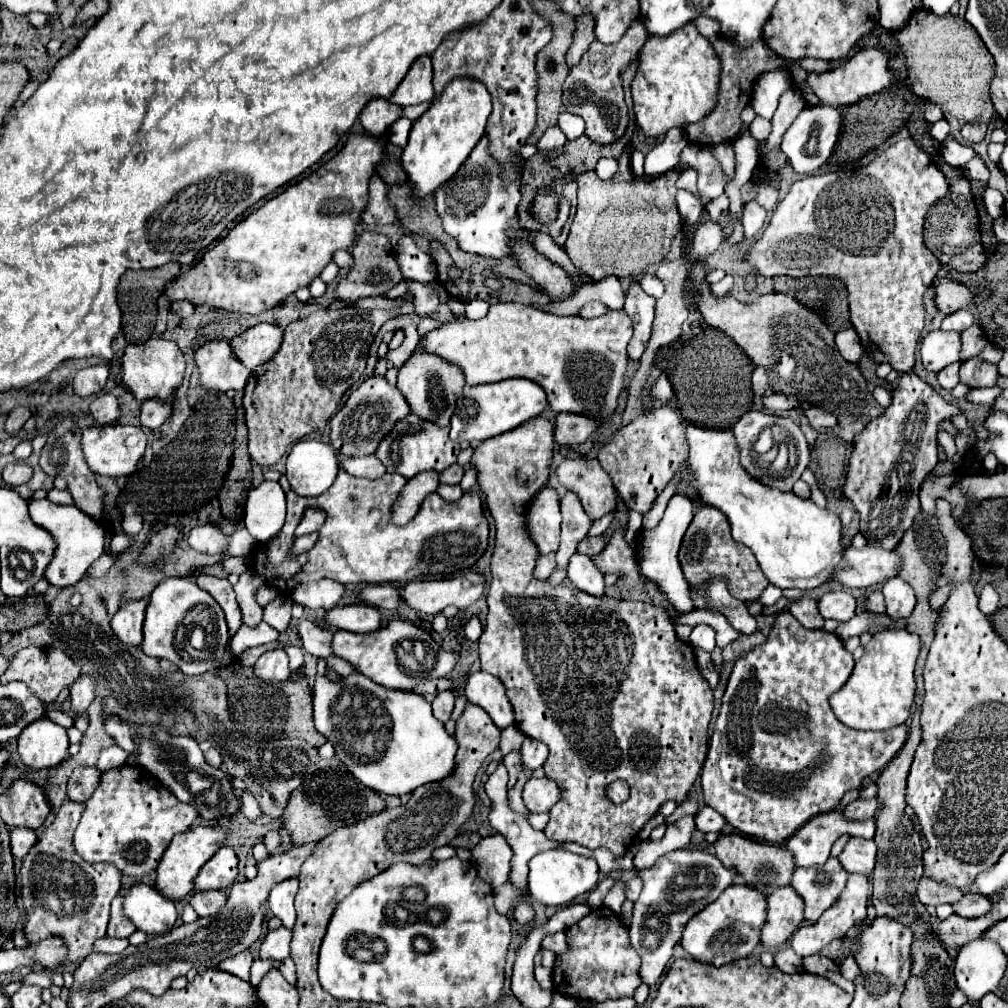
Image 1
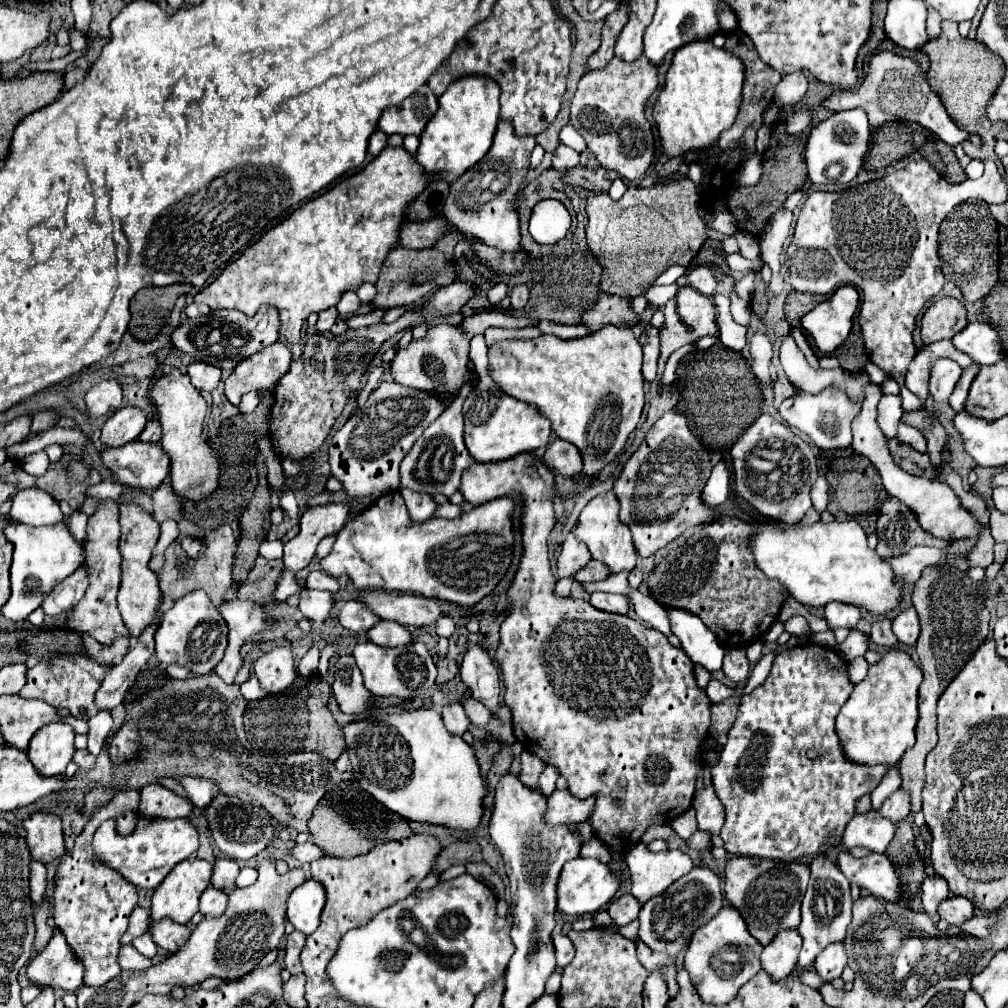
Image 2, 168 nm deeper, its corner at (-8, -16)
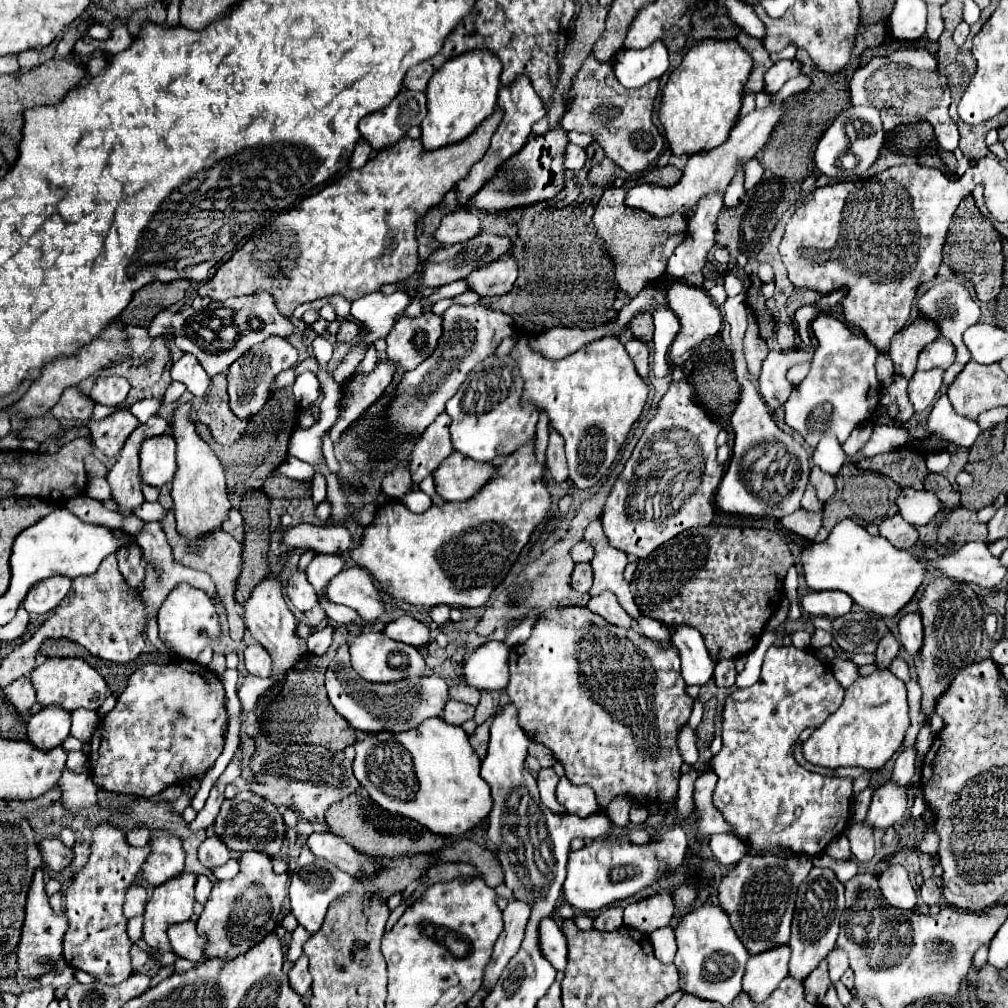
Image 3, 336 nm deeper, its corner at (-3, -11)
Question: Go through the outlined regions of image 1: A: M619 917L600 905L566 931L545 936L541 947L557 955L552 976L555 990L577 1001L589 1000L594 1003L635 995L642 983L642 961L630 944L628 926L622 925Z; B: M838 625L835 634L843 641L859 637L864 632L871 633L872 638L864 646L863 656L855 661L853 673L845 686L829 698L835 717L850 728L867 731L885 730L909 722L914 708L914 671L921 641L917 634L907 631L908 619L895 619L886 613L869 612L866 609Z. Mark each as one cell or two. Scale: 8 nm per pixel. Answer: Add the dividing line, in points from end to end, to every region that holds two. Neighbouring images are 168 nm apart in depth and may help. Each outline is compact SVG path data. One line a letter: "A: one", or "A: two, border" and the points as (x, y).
A: two, border (566, 931), (566, 938), (569, 941), (570, 949), (557, 955)
B: two, border (906, 629), (878, 629), (871, 633)

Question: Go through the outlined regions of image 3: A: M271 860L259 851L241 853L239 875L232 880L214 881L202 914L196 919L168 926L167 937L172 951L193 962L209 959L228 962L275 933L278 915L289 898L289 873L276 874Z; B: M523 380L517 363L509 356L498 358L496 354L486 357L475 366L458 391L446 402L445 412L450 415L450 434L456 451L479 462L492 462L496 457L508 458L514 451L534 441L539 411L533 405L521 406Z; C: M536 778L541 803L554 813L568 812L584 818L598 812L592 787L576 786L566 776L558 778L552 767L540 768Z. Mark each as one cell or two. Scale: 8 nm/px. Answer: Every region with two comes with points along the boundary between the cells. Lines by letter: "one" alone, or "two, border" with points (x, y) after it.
A: two, border (196, 919), (196, 930), (204, 940), (203, 959)
B: one
C: two, border (559, 778), (554, 795), (565, 811)

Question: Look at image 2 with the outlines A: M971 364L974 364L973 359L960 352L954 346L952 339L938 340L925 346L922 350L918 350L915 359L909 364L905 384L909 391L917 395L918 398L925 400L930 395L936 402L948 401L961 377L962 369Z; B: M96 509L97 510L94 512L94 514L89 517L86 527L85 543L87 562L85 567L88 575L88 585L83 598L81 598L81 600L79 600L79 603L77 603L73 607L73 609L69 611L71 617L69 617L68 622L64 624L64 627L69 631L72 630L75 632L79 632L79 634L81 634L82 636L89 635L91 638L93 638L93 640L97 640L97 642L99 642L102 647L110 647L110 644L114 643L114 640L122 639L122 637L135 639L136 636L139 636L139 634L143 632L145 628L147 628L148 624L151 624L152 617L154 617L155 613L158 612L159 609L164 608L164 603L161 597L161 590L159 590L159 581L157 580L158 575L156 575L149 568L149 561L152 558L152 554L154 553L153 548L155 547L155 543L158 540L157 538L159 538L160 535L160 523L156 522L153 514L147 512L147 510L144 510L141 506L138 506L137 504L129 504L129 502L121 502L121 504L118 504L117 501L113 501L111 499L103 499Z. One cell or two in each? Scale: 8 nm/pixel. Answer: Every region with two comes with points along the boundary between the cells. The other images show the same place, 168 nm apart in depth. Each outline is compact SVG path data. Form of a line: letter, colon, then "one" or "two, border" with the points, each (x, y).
A: two, border (961, 369), (951, 358), (946, 356), (940, 357), (930, 368), (927, 383), (928, 394)
B: two, border (118, 504), (118, 549), (121, 556), (121, 575), (115, 599), (121, 619), (131, 637)

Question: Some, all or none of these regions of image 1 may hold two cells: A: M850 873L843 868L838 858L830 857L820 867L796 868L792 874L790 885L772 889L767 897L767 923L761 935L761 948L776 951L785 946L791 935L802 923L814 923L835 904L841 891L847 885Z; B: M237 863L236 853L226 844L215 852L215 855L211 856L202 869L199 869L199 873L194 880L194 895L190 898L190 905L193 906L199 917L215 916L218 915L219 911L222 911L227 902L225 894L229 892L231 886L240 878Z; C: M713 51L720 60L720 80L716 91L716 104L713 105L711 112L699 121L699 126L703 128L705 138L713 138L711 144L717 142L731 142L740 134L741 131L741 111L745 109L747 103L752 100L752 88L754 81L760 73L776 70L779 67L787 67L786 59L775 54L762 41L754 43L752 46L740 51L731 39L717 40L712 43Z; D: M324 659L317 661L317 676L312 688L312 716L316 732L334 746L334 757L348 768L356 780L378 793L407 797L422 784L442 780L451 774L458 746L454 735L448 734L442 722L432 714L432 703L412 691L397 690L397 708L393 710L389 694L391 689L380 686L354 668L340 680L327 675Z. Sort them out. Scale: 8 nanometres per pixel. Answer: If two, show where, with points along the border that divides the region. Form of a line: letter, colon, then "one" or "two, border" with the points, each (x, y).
A: two, border (790, 884), (802, 897), (804, 902), (803, 919), (805, 921)
B: two, border (226, 892), (224, 890), (207, 890), (194, 893)
C: one
D: one

